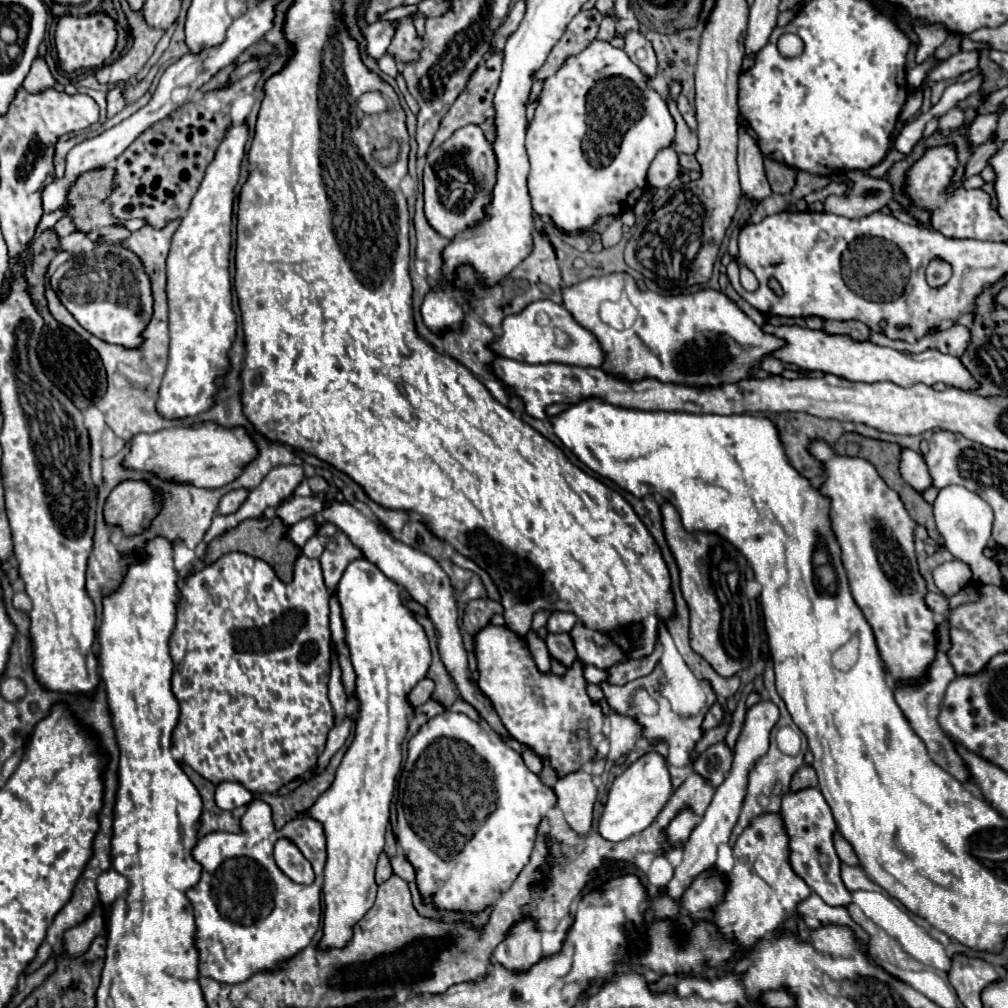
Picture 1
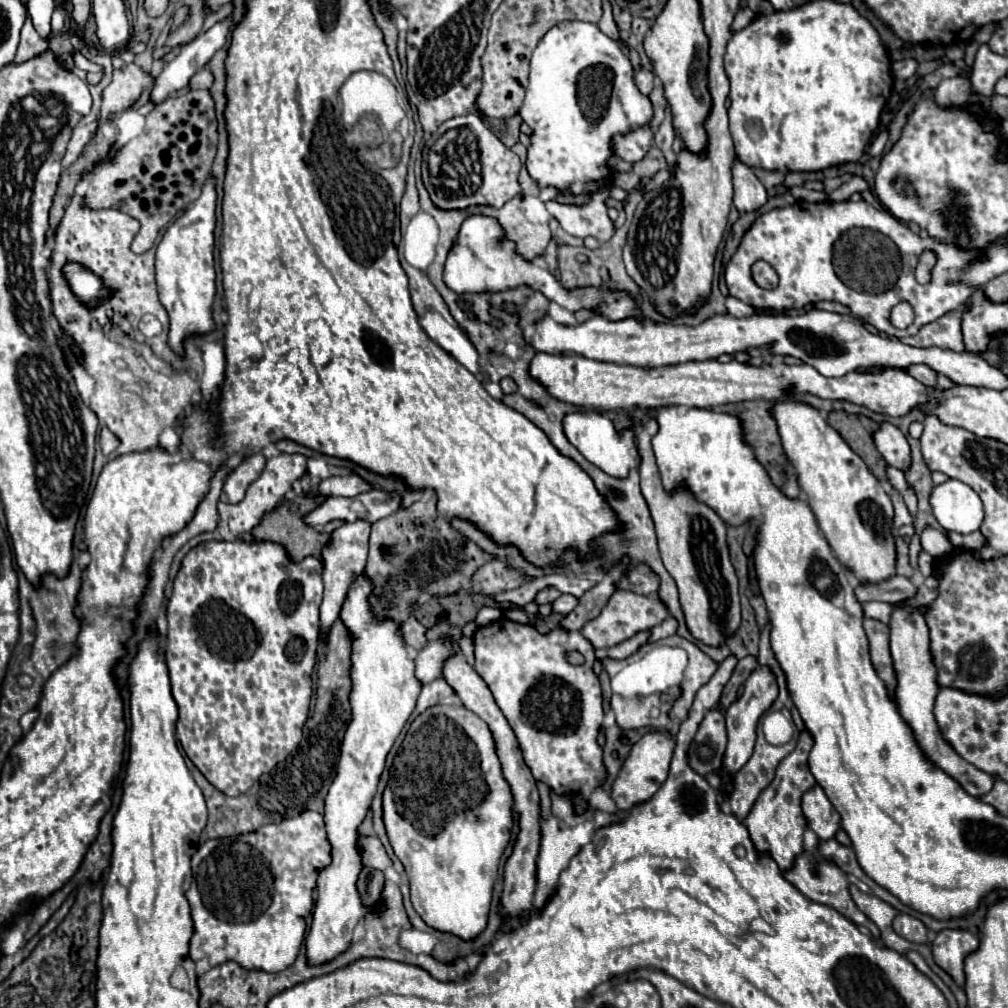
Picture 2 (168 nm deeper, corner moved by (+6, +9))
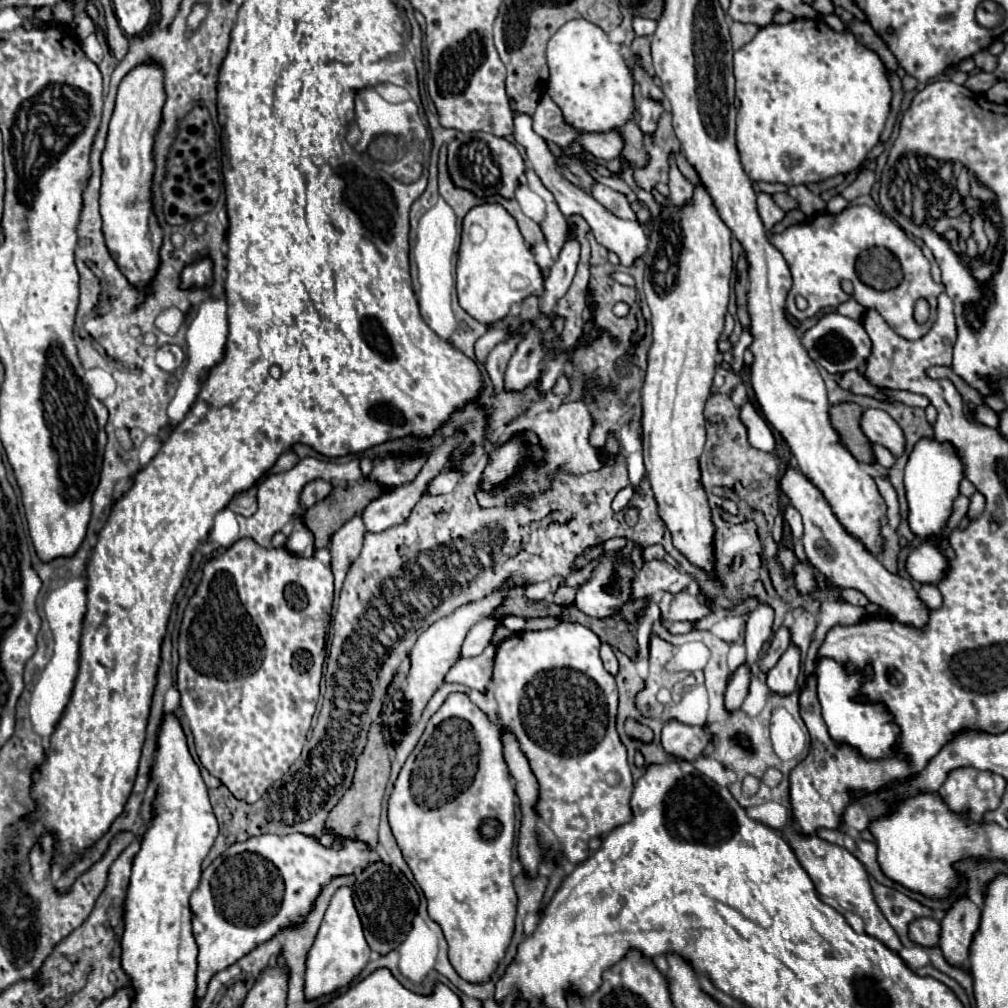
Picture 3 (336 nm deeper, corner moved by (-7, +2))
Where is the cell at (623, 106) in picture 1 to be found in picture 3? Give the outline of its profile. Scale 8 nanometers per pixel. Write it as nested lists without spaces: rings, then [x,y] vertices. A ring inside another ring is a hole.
[[[583,18],[563,24],[555,32],[555,36],[549,40],[547,66],[549,66],[549,80],[547,80],[545,92],[561,108],[565,124],[571,126],[577,134],[613,132],[613,130],[617,130],[617,128],[621,128],[633,120],[633,114],[635,114],[633,74],[621,56],[621,46],[611,42],[609,36],[599,26],[595,26]]]

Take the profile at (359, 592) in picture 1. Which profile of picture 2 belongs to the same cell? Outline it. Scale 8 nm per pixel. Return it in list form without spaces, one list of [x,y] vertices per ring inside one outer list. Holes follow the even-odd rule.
[[[360,575],[348,589],[346,601],[342,605],[340,617],[344,625],[348,627],[354,643],[352,643],[352,693],[350,693],[350,703],[352,703],[352,721],[346,729],[344,741],[342,741],[342,755],[338,761],[338,773],[336,779],[330,787],[330,793],[326,797],[326,811],[324,811],[324,821],[328,829],[328,839],[332,845],[332,865],[324,869],[318,877],[318,899],[316,907],[312,913],[312,925],[306,937],[306,961],[314,967],[314,963],[330,963],[330,959],[338,957],[346,947],[352,943],[352,931],[356,923],[366,915],[366,907],[360,901],[360,895],[356,891],[356,881],[362,869],[360,863],[360,851],[356,847],[358,841],[358,825],[366,817],[372,797],[376,793],[376,785],[380,779],[380,773],[384,771],[384,761],[388,751],[392,749],[396,737],[400,735],[402,727],[406,725],[410,713],[416,707],[416,699],[420,695],[422,683],[414,675],[414,661],[408,657],[406,645],[402,641],[400,629],[394,621],[382,621],[378,623],[368,607],[368,595],[372,593],[372,583],[364,575]]]

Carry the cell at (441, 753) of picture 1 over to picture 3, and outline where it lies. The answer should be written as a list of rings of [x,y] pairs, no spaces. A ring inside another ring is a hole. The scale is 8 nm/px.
[[[451,694],[445,704],[433,714],[433,718],[429,720],[421,740],[417,742],[415,750],[409,754],[405,766],[399,772],[399,778],[395,782],[395,788],[391,792],[389,798],[389,824],[393,830],[393,836],[403,852],[405,862],[409,864],[417,884],[421,886],[425,898],[427,898],[427,910],[429,916],[441,926],[445,940],[449,944],[449,960],[453,964],[453,968],[457,970],[457,974],[469,982],[485,982],[489,980],[489,976],[495,972],[497,964],[501,962],[501,958],[505,956],[505,950],[511,942],[513,936],[513,920],[515,920],[515,908],[517,908],[517,896],[513,890],[513,878],[511,878],[511,860],[513,860],[513,838],[515,838],[515,788],[511,784],[509,778],[509,770],[507,764],[503,760],[503,752],[501,752],[501,738],[499,738],[499,728],[495,724],[491,724],[485,716],[485,712],[481,712],[475,704],[471,704],[471,700],[465,694]]]

